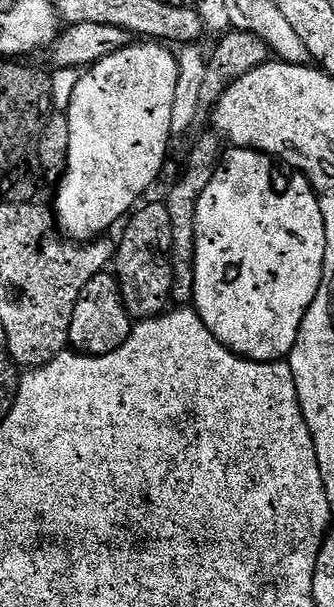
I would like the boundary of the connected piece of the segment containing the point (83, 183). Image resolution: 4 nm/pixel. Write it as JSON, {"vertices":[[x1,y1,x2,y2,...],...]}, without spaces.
{"vertices":[[130,43,123,51,115,51,115,55,82,72,67,112,71,127,67,167,56,186,56,222,66,238,89,243,108,234,108,229,121,216,124,218,156,183,171,142,171,107,175,100,179,64,172,51,161,43]]}

